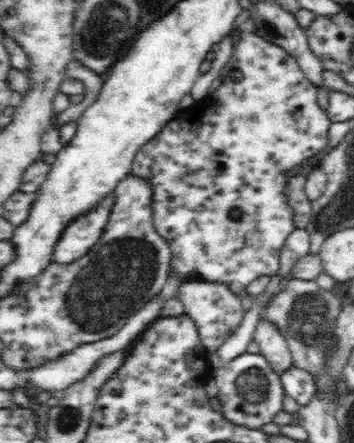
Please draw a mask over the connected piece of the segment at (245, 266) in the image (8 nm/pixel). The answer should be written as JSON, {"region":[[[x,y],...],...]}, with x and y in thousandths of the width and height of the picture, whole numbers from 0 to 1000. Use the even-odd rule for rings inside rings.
{"region":[[[698,59],[684,63],[684,84],[661,102],[658,124],[627,158],[624,192],[593,223],[559,233],[571,233],[571,251],[599,255],[554,255],[551,242],[503,251],[390,339],[370,395],[424,413],[429,503],[472,540],[483,562],[483,607],[514,625],[514,634],[621,637],[669,666],[718,630],[740,621],[768,625],[788,614],[797,555],[836,515],[825,470],[814,467],[811,440],[799,438],[816,404],[808,391],[921,332],[941,280],[921,251],[901,242],[895,199],[870,185],[839,135],[802,111],[720,79]],[[658,158],[684,163],[684,181],[661,185],[653,178],[650,160]],[[650,436],[667,436],[672,449],[712,463],[706,472],[689,467],[684,492],[723,503],[655,499],[638,472],[621,476],[633,494],[605,490],[610,472],[599,463],[616,463],[610,454],[627,440],[627,454],[638,454]]]}

